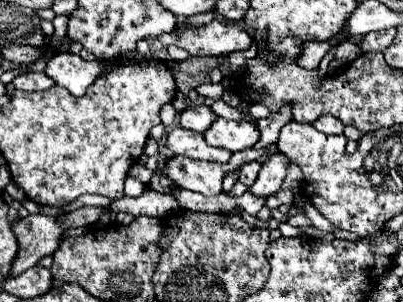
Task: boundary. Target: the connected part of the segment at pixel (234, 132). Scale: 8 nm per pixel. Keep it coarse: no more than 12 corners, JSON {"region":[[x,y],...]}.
{"region":[[218,119],[206,143],[228,151],[252,149],[258,125]]}

